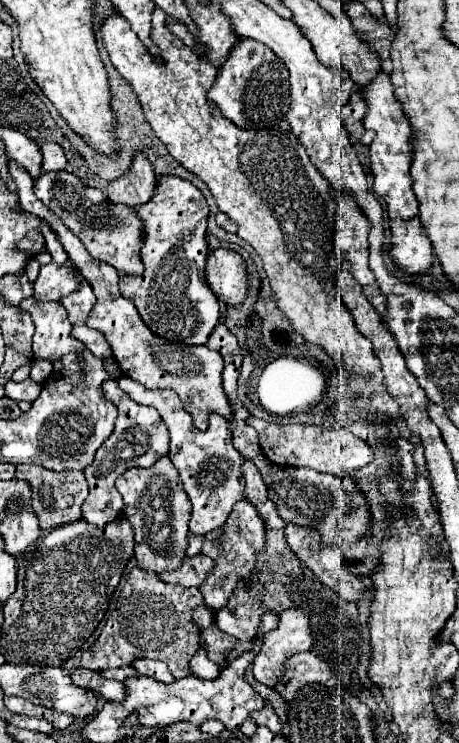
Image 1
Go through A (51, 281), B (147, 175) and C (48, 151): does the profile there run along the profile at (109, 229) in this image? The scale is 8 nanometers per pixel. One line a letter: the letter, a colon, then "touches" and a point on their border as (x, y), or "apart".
A: apart
B: touches (120, 203)
C: touches (55, 171)

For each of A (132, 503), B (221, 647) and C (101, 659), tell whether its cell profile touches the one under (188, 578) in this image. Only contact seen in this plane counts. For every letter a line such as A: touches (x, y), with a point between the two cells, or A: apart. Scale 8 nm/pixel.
A: touches (173, 569)
B: apart
C: touches (173, 583)

